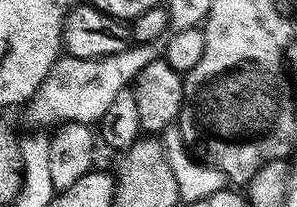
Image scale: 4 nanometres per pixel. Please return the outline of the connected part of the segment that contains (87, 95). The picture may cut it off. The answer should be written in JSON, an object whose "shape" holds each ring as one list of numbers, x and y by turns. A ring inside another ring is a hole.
{"shape":[[136,43,109,57,61,56,32,97,32,117,40,127,55,127,66,121,77,121,83,125,99,122,100,117,106,115,110,103,114,103,114,98,136,80,138,71,157,57,157,46,152,43]]}

